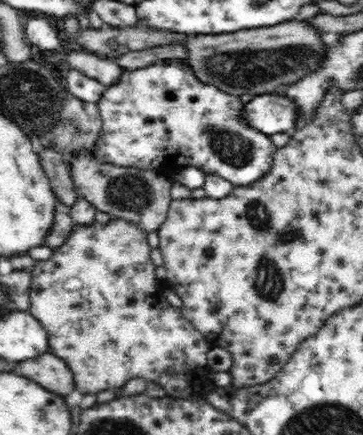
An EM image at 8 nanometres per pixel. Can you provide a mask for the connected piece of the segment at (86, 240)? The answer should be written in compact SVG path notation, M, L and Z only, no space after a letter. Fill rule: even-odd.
M112 216L103 224L93 220L91 224L79 224L73 222L71 232L69 232L68 240L65 240L61 247L53 250L52 255L47 260L35 260L35 266L31 266L31 290L29 290L29 308L28 312L34 318L41 322L43 328L49 332L49 348L51 352L65 364L69 365L69 369L73 371L73 390L78 390L84 396L86 394L97 394L103 390L117 390L129 380L133 378L144 378L147 381L155 382L164 389L167 396L171 397L197 397L197 400L205 400L206 396L217 386L211 382L210 371L207 367L207 352L210 345L201 335L201 332L193 327L193 323L186 320L181 314L179 307L174 307L164 298L163 293L159 294L159 280L155 277L155 269L157 266L151 261L149 253L152 247L147 240L147 232L142 230L140 226Z

